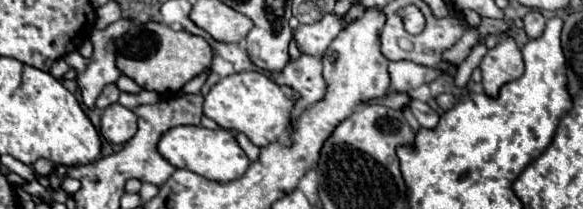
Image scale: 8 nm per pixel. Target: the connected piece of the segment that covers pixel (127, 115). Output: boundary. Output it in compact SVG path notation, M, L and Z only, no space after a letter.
M113 103L103 109L101 135L109 143L123 145L125 141L129 141L133 137L133 131L137 131L137 115L131 109L127 109L119 103Z

